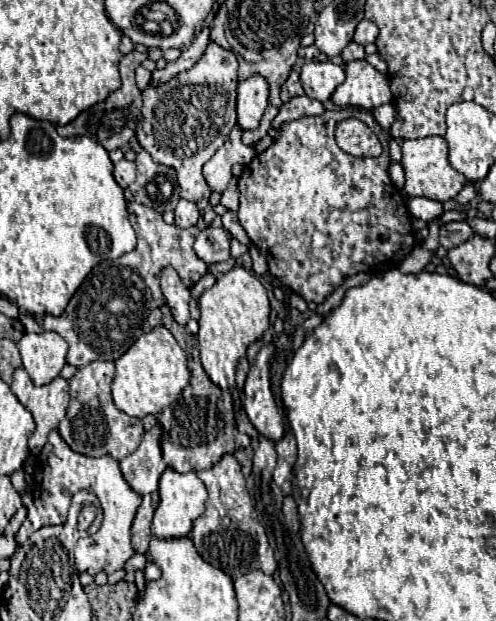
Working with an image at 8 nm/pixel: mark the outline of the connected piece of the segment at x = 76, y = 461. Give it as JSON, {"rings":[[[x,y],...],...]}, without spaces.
{"rings":[[[53,429],[49,433],[49,441],[43,447],[43,451],[37,457],[35,466],[33,491],[33,504],[27,508],[27,519],[22,523],[16,536],[19,536],[17,545],[26,542],[34,530],[44,526],[60,525],[67,519],[68,509],[71,505],[71,497],[79,491],[95,493],[101,501],[103,509],[103,523],[99,527],[99,535],[89,535],[87,539],[79,539],[75,545],[75,567],[79,573],[97,575],[99,571],[111,575],[113,571],[123,569],[125,563],[135,555],[135,549],[131,545],[131,523],[135,517],[135,511],[141,503],[141,497],[131,491],[127,481],[121,475],[119,463],[115,459],[107,457],[83,457],[67,447],[59,433]]]}

